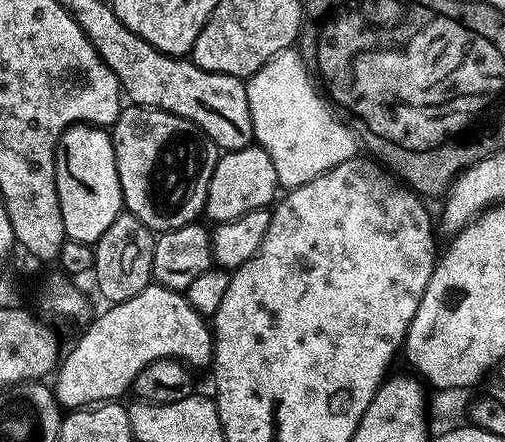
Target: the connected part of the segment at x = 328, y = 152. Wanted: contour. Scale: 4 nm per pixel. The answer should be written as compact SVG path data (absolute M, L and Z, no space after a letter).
M294 48L282 49L281 52L274 53L273 56L267 58L258 69L250 74L251 81L246 82L254 140L267 152L269 159L273 159L273 167L277 171L280 186L287 191L317 179L325 171L350 161L357 153L357 149L355 149L356 134L354 137L350 127L335 118L334 111L336 112L336 110L328 104L322 92L319 94L311 86L311 77L307 74L307 69L309 70L309 65L302 52L296 51Z

